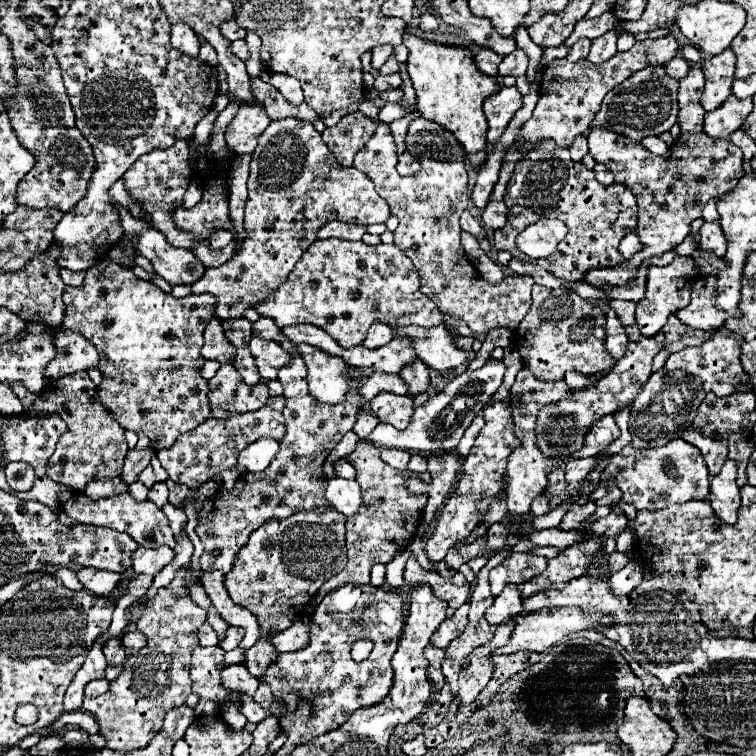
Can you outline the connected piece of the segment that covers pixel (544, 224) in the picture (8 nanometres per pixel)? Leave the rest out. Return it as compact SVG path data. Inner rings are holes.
M542 218L526 227L516 238L516 245L531 259L545 258L566 237L568 227L558 219Z

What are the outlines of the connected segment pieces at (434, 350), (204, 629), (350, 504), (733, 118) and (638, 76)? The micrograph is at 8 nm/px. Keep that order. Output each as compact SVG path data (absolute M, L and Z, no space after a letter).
M410 325L410 327L398 327L394 329L394 335L396 337L408 337L416 349L416 355L418 359L422 359L430 369L436 369L436 371L448 371L448 369L454 369L458 365L462 365L466 359L474 359L476 353L470 350L470 353L466 351L460 351L456 349L456 345L452 345L452 335L448 333L448 329L444 325L438 325L438 327L432 327L432 329L426 329L426 327L416 327L416 325Z
M204 623L200 629L198 629L198 639L200 639L200 645L208 647L208 645L218 645L218 635L216 631L212 629L210 623Z
M332 477L332 479L328 479L326 501L328 501L336 511L340 511L340 513L344 513L346 517L350 517L352 513L358 511L360 501L362 501L360 485L358 485L356 481Z
M728 97L718 109L706 113L704 117L704 131L712 139L728 139L730 133L742 127L742 121L752 111L752 99L738 99Z
M648 67L636 71L624 83L616 85L610 93L606 93L600 111L590 123L590 129L608 129L626 135L632 141L642 141L648 135L658 137L664 131L670 131L672 125L676 123L676 115L678 115L676 97L678 97L678 81L666 77L664 67Z

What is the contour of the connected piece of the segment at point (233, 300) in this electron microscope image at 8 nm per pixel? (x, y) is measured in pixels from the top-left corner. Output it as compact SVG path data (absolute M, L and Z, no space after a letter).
M286 117L280 121L272 121L262 137L258 137L258 145L252 153L250 161L250 177L248 177L248 201L246 201L246 217L244 217L244 229L246 239L242 249L224 265L216 269L206 269L204 277L192 285L192 293L210 293L218 299L216 305L216 317L208 323L204 331L204 347L202 357L214 359L220 363L232 363L236 349L230 341L226 341L220 319L234 319L242 317L244 309L254 307L256 301L262 301L272 293L278 285L286 281L294 265L300 261L304 251L316 241L316 233L320 227L324 227L328 221L344 221L344 223L358 223L358 225L370 225L370 223L386 223L390 217L390 207L384 199L378 197L374 191L372 181L360 173L358 169L342 169L336 165L336 159L332 157L332 151L324 145L320 139L320 133L314 129L312 123Z

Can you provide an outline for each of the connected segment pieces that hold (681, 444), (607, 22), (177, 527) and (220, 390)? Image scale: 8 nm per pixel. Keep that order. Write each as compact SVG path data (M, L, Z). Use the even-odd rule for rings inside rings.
M674 439L666 443L664 447L654 447L654 449L634 449L632 445L626 445L618 455L610 457L608 467L604 469L602 477L614 477L620 491L622 491L622 503L630 503L636 509L646 509L646 511L658 511L664 509L670 503L686 503L692 499L706 499L710 493L710 473L704 465L704 459L700 457L700 451L686 443L684 439Z
M606 11L605 14L593 19L583 18L575 25L572 35L562 45L572 47L581 38L588 37L590 40L598 38L607 31L615 29L618 21L613 11Z
M164 505L162 507L162 511L164 511L164 515L168 517L168 521L170 521L170 527L172 527L172 531L174 531L174 535L178 535L184 527L186 527L186 513L184 513L184 509L182 507L174 507L174 505Z
M220 365L214 379L208 381L208 399L212 417L226 417L228 413L256 411L268 401L268 385L246 385L234 365Z

